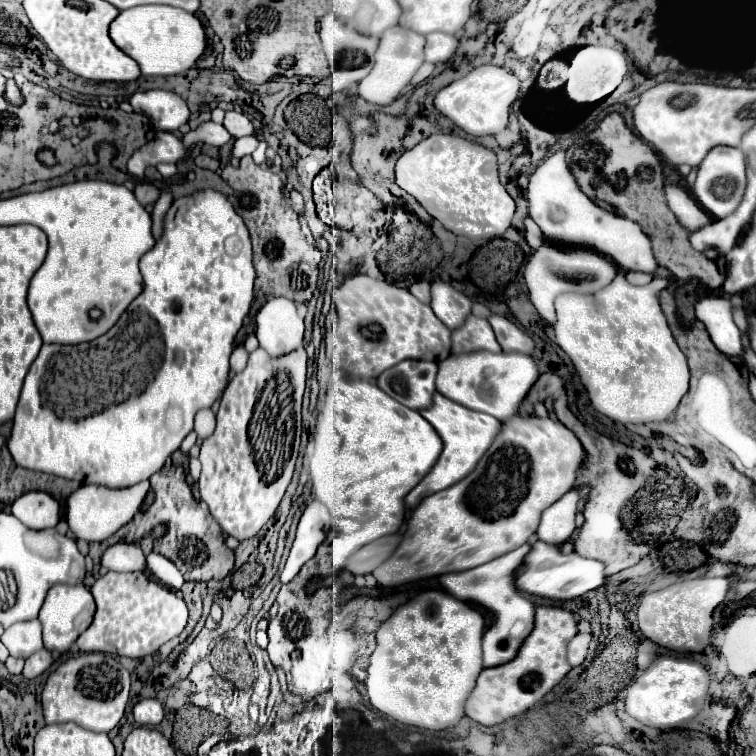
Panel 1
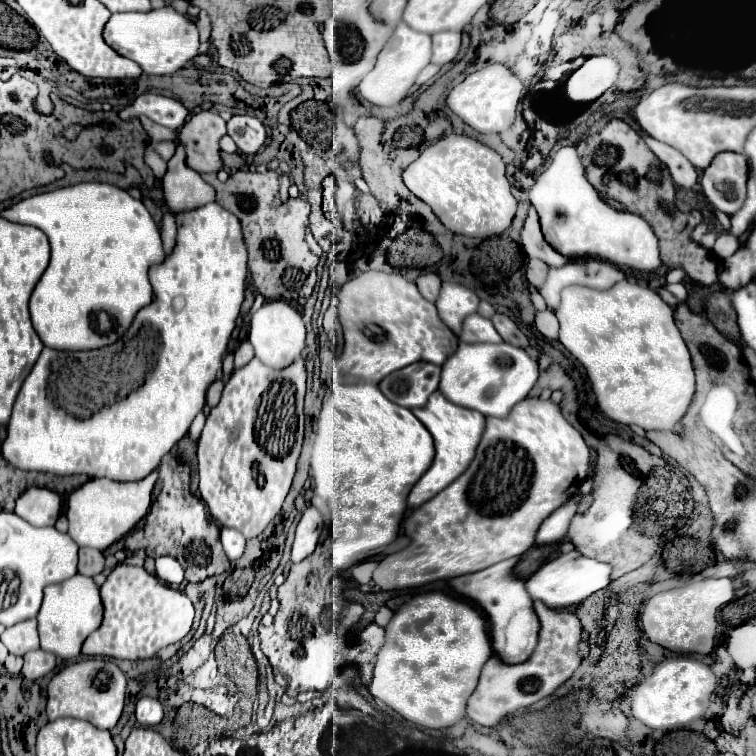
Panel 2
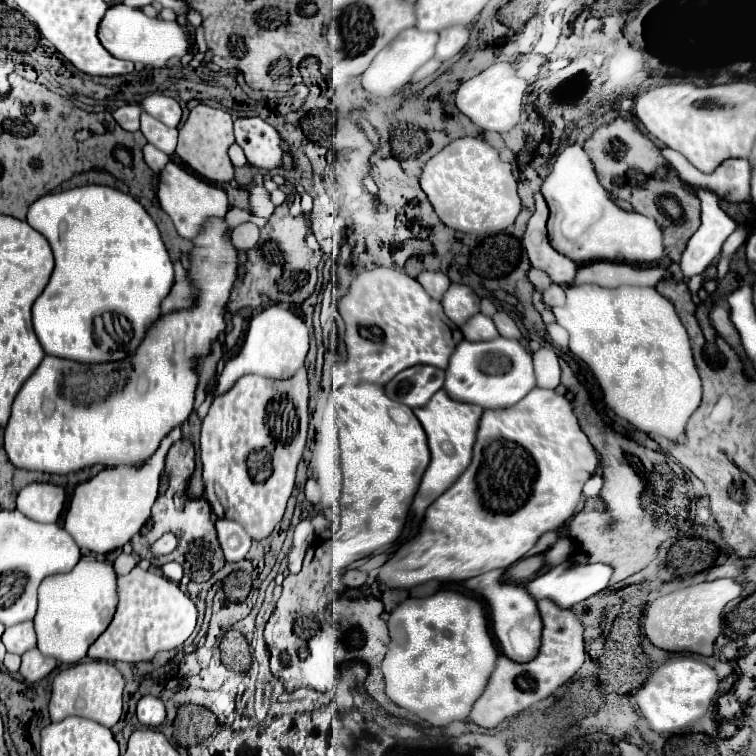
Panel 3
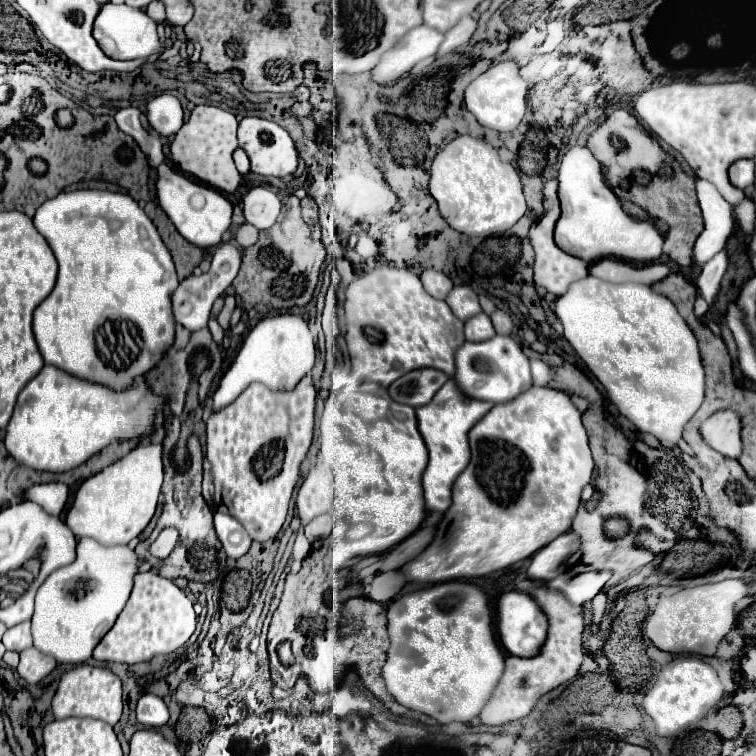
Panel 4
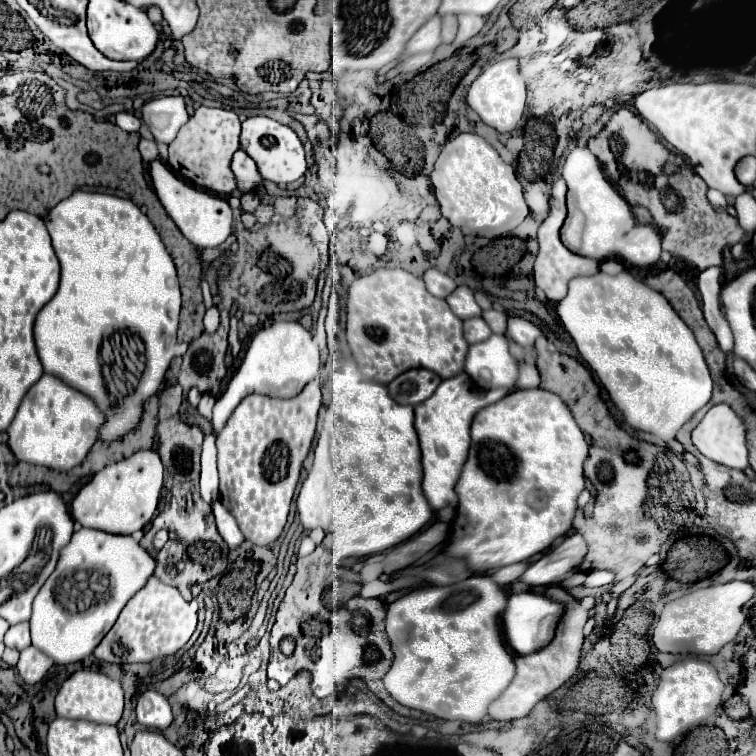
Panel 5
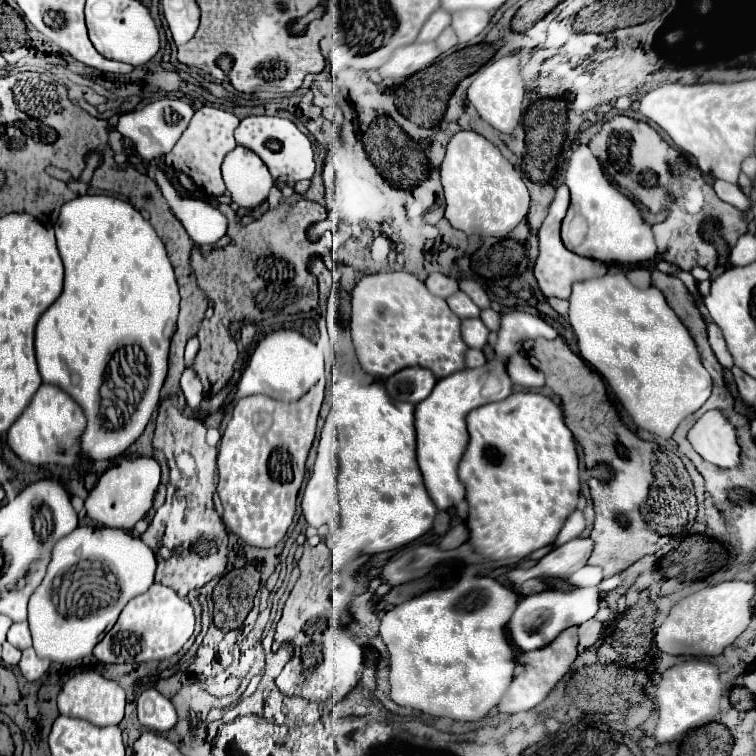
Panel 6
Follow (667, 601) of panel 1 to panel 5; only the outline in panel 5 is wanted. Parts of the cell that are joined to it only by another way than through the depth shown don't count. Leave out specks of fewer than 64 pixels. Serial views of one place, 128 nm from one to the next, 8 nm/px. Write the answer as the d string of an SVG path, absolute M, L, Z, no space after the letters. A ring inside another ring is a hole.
M740 580L684 594L664 606L658 622L652 624L650 628L650 638L660 652L698 654L698 656L718 654L724 644L736 638L740 626L746 620L742 606L752 596L754 596L754 584Z

